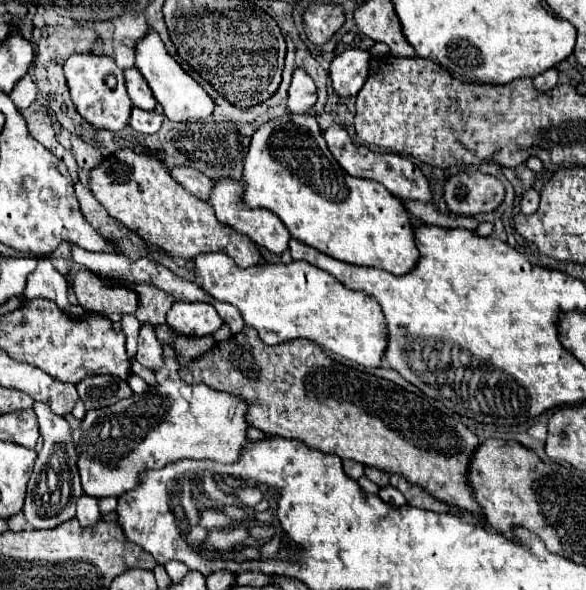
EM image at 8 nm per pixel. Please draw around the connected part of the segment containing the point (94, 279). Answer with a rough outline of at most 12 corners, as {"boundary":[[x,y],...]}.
{"boundary":[[85,270],[73,290],[85,312],[135,314],[137,294]]}

